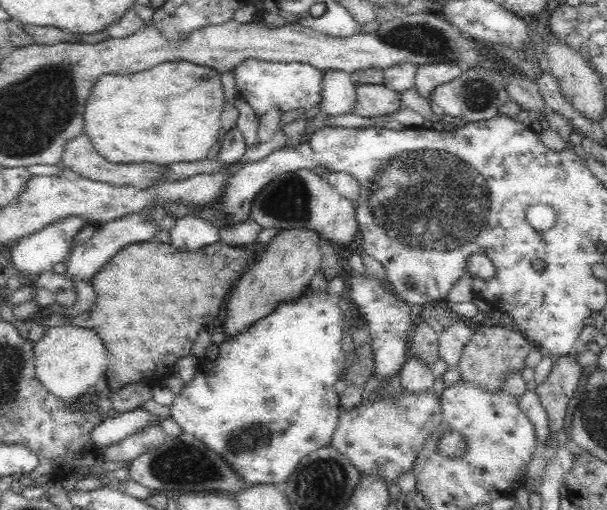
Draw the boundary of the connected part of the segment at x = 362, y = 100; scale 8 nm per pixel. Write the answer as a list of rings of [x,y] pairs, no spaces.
[[[356,83],[356,103],[354,113],[362,117],[376,117],[376,115],[388,115],[400,109],[401,102],[399,92],[388,89],[382,84]]]

